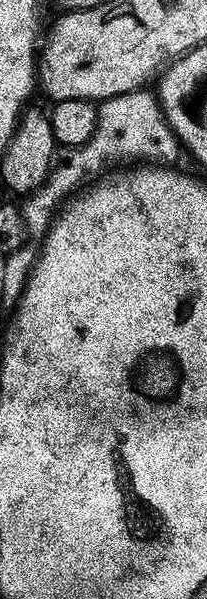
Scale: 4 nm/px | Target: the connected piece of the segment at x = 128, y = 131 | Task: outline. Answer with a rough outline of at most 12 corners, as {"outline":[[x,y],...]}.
{"outline":[[141,88],[99,101],[20,202],[41,243],[62,203],[123,164],[173,163],[179,140]]}

